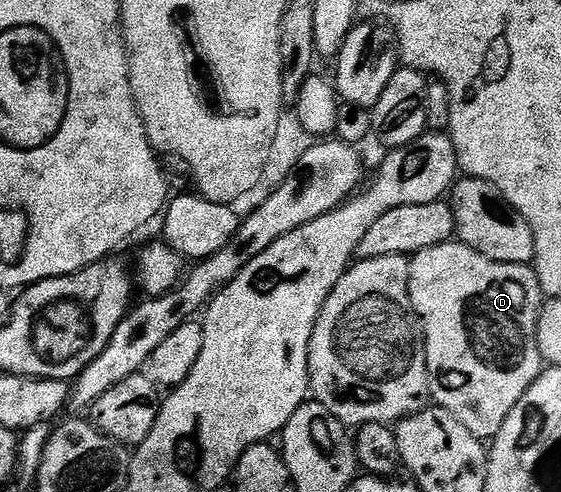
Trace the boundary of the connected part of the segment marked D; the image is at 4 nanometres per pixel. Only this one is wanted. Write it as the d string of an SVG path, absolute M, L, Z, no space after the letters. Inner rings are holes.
M457 241L441 243L432 249L424 249L416 253L410 259L410 300L414 306L414 311L418 315L418 320L422 323L422 332L426 338L426 368L430 374L430 393L433 402L437 406L443 407L452 417L456 417L467 427L476 438L489 441L493 439L495 433L504 425L508 413L516 409L516 401L528 393L532 381L544 370L542 354L536 341L536 325L538 324L538 314L544 302L542 286L538 280L538 274L534 272L533 266L525 263L505 263L504 261L492 261L484 257L484 253L476 253L476 249L468 249L468 245Z

